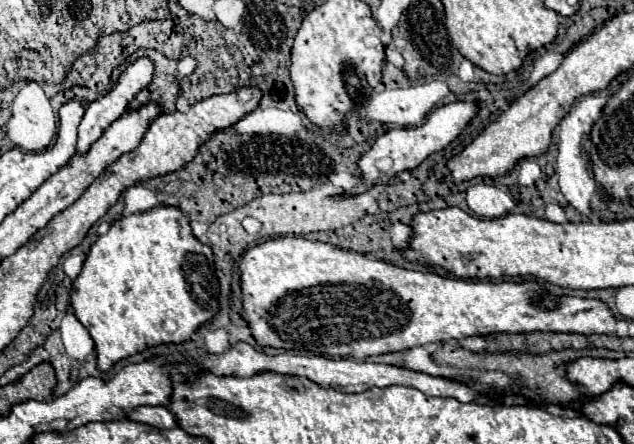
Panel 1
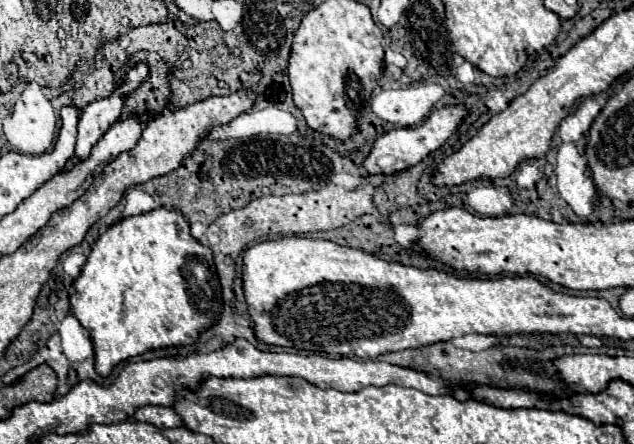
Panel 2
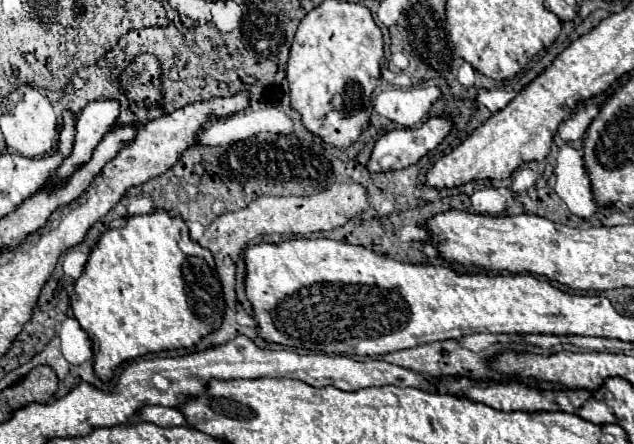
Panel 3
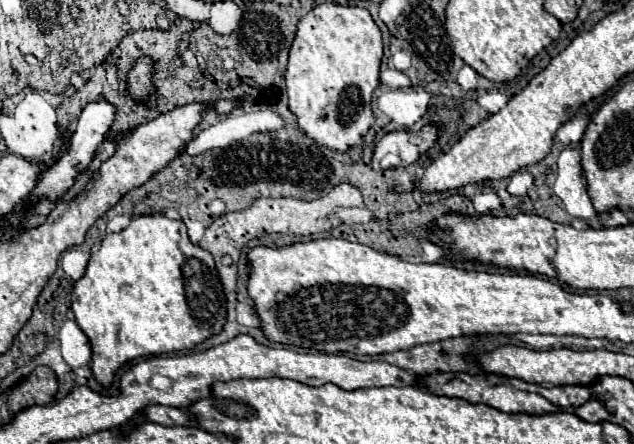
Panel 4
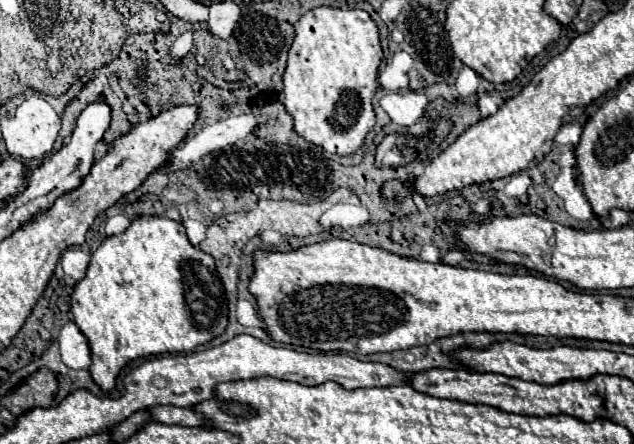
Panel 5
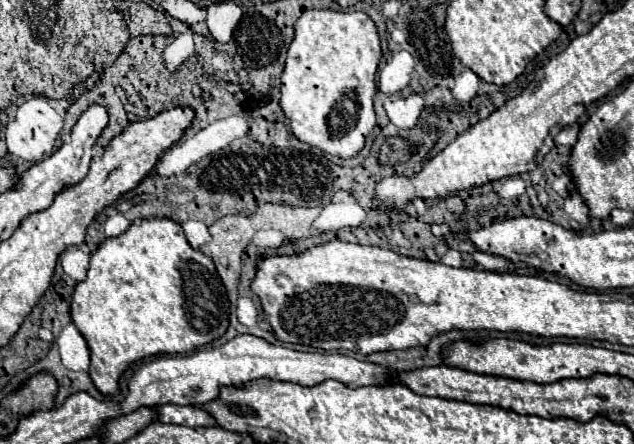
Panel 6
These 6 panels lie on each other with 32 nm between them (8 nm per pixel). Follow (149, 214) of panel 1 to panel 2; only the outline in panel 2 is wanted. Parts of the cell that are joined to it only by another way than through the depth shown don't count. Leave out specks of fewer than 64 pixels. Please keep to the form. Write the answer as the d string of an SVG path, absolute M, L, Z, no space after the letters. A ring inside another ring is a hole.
M156 208L112 224L106 234L94 242L80 276L74 280L70 306L78 322L90 332L100 376L108 376L118 362L144 354L146 350L196 342L196 336L204 328L210 328L222 312L220 282L212 252L192 238L188 220L174 208Z

